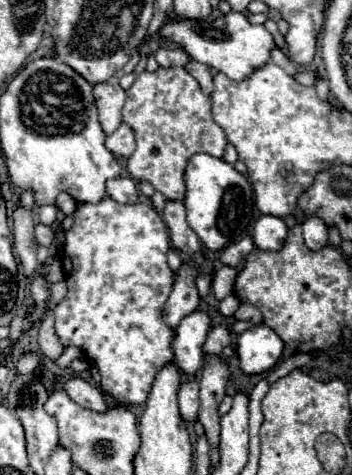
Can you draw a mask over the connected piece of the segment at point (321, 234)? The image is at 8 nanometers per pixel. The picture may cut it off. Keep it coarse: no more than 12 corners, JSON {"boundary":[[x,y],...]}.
{"boundary":[[321,218],[303,222],[303,238],[309,250],[327,246],[327,226]]}

